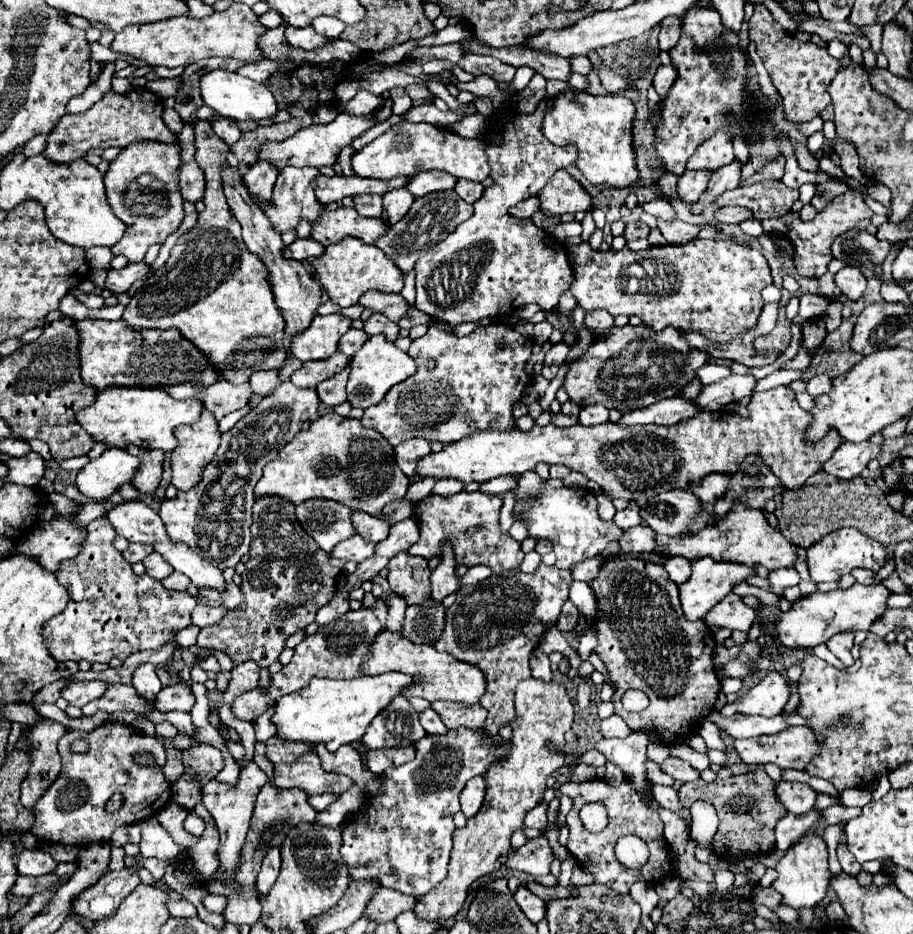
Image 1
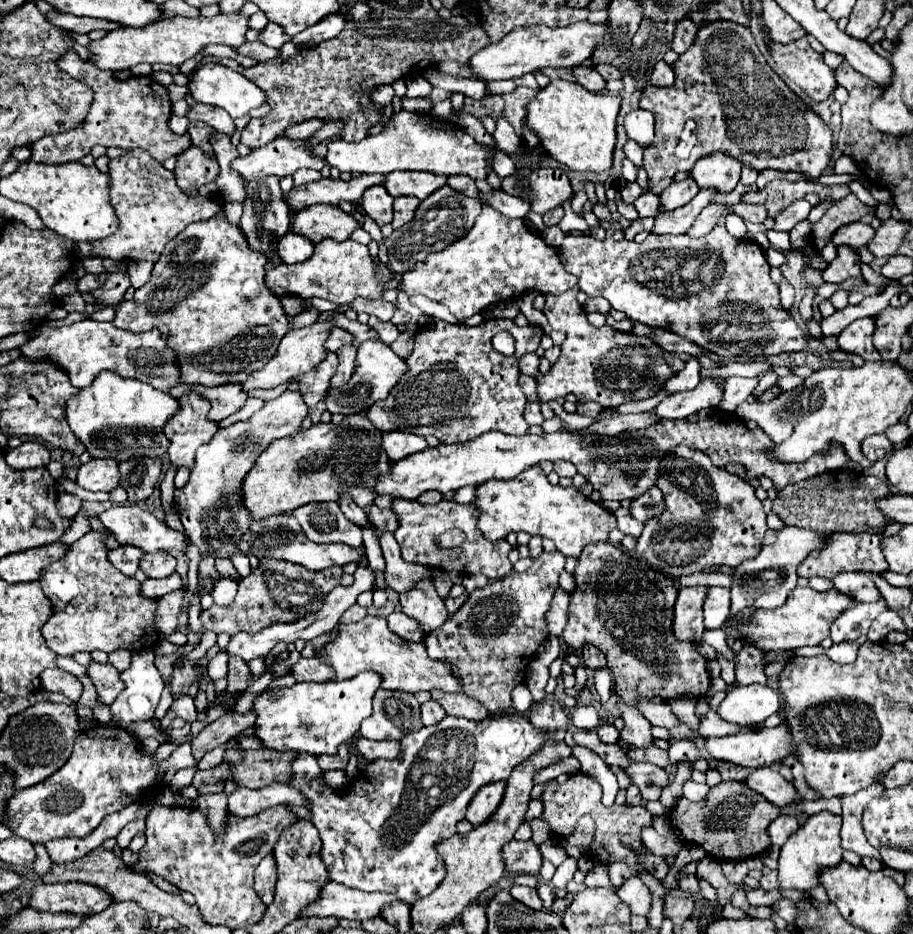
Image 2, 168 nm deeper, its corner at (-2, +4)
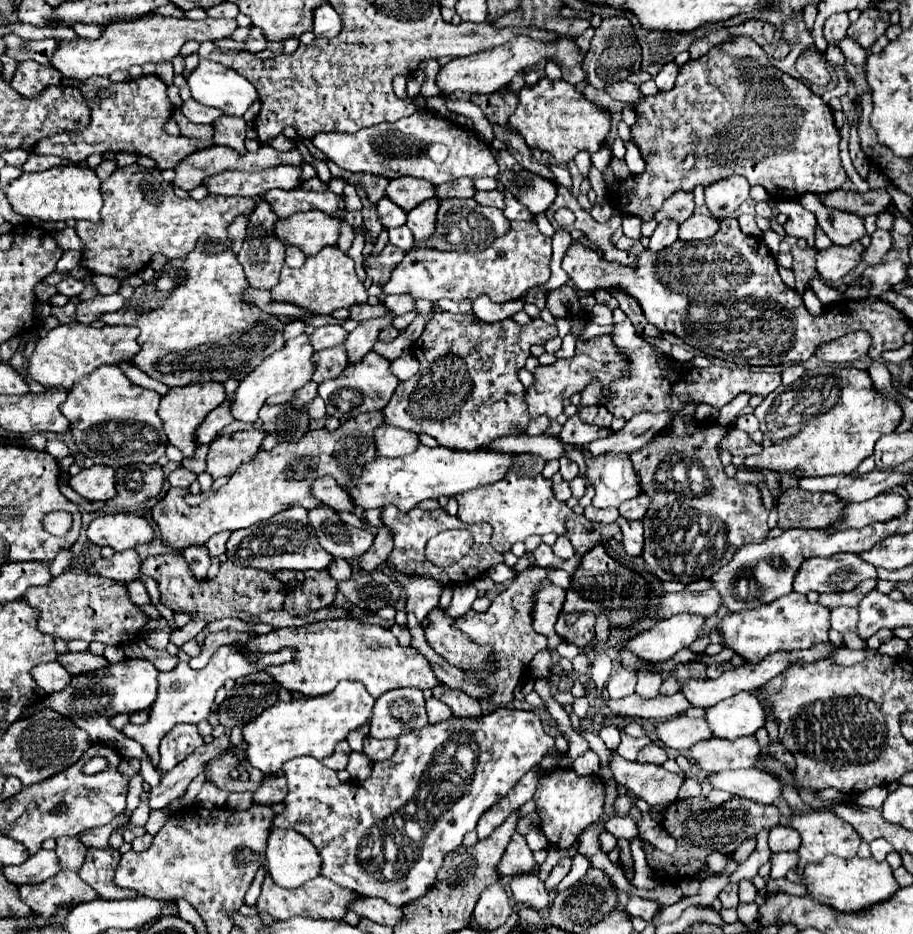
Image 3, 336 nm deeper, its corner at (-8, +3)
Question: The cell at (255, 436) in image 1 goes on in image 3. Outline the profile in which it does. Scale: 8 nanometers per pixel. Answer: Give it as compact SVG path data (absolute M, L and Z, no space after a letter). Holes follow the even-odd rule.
M261 428L221 436L209 448L207 472L213 478L231 476L239 464L251 460L259 452L265 436L267 432Z

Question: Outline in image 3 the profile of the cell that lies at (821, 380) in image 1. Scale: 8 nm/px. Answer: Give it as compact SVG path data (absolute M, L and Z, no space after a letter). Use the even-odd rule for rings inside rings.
M793 364L793 366L789 366L785 372L782 372L782 383L785 386L789 386L789 384L793 384L797 378L801 378L805 374L805 368L801 366L801 364Z

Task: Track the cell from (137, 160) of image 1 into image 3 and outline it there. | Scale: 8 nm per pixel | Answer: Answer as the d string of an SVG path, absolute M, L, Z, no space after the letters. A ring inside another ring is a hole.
M129 166L117 168L101 184L103 194L103 222L89 224L77 222L77 234L85 244L81 264L91 274L107 274L115 278L127 278L145 268L153 254L163 254L167 258L187 256L201 236L209 236L215 248L231 246L227 236L227 226L235 216L247 214L255 198L241 196L215 196L209 194L205 200L197 202L193 198L181 200L171 188L165 188L159 178L159 170L139 170L131 172Z

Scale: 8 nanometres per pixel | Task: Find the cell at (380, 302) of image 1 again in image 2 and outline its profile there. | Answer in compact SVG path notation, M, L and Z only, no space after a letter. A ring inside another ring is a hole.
M355 299L351 303L351 309L357 311L357 313L367 313L367 315L375 315L377 319L383 319L383 321L391 321L393 317L393 311L395 307L391 303L387 303L385 299Z

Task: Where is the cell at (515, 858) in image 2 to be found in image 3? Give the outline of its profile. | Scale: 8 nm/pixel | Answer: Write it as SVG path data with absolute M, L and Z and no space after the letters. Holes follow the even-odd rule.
M513 834L501 862L499 862L499 874L501 876L519 876L529 874L537 866L531 848L527 846L525 838L521 834Z

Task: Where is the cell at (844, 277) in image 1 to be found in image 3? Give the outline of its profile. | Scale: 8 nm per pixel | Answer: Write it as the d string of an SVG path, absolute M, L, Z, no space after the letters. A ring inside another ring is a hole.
M853 242L849 246L833 244L831 248L817 254L817 272L829 284L839 282L859 266L859 262L863 260L863 252L865 248L861 246L861 242Z

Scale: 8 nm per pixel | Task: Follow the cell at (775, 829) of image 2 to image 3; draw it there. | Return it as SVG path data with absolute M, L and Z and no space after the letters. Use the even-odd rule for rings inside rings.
M779 824L769 830L769 848L771 852L787 852L797 850L801 844L801 836L789 824Z

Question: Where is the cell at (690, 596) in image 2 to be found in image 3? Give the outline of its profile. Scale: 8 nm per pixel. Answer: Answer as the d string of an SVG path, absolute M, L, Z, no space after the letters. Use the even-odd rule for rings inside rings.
M675 614L675 616L667 618L667 620L661 620L651 630L645 630L645 632L633 636L631 640L627 640L625 648L629 648L635 656L641 656L643 660L663 662L663 660L673 658L679 650L689 648L697 638L701 638L703 626L705 626L705 618L703 616L697 616L697 614Z

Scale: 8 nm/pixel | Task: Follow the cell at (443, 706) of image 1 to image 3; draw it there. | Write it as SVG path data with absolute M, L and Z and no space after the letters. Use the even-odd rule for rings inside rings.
M437 686L433 688L433 696L445 702L451 708L453 716L457 718L479 718L483 714L481 704L475 698L467 696L463 690L453 690L449 686Z

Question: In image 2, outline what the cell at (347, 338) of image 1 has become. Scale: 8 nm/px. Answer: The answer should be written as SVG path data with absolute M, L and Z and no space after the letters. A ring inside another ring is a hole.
M331 327L331 335L327 337L327 349L329 351L337 351L339 347L343 347L347 343L353 343L353 341L355 341L355 337L349 335L347 331L343 331L339 327Z

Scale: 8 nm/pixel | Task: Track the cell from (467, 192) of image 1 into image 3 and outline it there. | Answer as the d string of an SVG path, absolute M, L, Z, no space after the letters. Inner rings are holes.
M461 178L461 180L453 180L453 184L441 184L437 188L437 198L443 200L443 196L453 196L453 198L473 198L475 196L475 186L473 180L469 178Z

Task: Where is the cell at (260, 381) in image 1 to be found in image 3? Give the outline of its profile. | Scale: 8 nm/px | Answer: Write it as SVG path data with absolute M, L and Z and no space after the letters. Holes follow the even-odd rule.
M301 334L301 336L293 338L293 340L287 340L285 346L279 352L265 358L249 376L245 376L245 380L239 382L235 402L233 402L235 420L257 422L257 412L265 404L265 398L269 398L273 394L279 394L279 392L293 392L293 390L303 388L311 380L311 376L315 372L315 362L311 360L313 354L315 354L315 350L313 350L313 346L309 342L309 336Z

